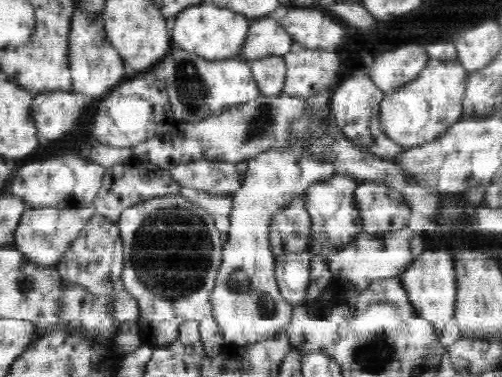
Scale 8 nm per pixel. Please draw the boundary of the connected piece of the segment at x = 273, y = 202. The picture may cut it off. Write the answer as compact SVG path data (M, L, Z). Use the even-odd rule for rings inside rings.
M296 143L264 151L247 160L245 181L233 195L230 232L221 252L221 267L213 285L211 306L224 345L246 346L285 332L294 306L286 301L276 282L276 256L269 245L269 225L278 209L316 182L335 174L334 166L317 155L307 155L305 145Z

